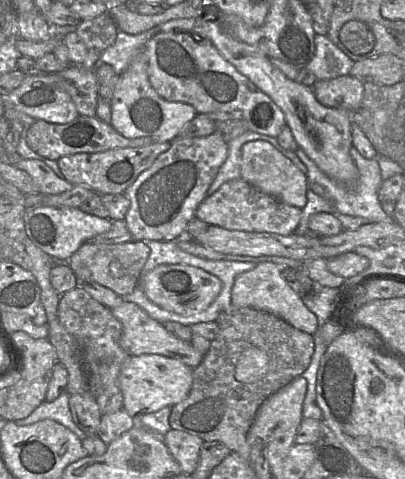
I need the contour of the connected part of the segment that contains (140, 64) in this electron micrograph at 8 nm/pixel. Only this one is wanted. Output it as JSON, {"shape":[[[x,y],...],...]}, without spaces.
{"shape":[[[142,48],[119,76],[111,100],[111,125],[118,133],[129,139],[150,137],[153,143],[172,142],[198,112],[190,104],[171,102],[162,98],[152,87],[147,69],[148,56],[145,48]]]}

